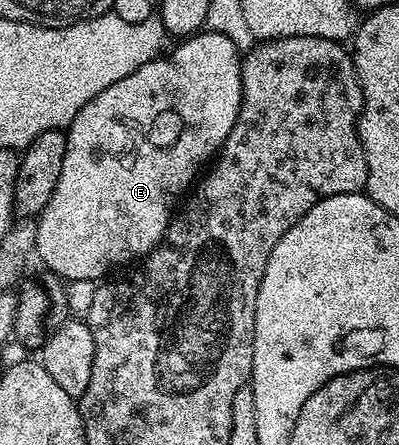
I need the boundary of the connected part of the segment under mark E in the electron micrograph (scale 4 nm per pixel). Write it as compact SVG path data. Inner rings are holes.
M198 32L186 37L182 42L185 43L182 46L175 47L170 58L158 56L153 61L143 64L143 68L123 76L123 80L111 84L111 88L99 92L81 109L75 116L75 120L69 123L65 135L67 156L63 156L63 172L59 172L59 184L55 184L55 192L51 196L51 200L45 205L44 210L41 211L36 219L36 257L45 261L46 271L52 272L60 279L68 280L69 282L101 280L108 275L105 274L108 270L113 270L116 266L121 266L124 262L131 261L132 258L137 258L136 260L144 259L151 249L151 242L144 238L149 226L164 228L169 225L175 213L175 207L178 205L177 197L181 193L184 195L194 185L195 179L202 173L203 167L220 151L221 146L227 140L227 136L237 119L237 114L241 111L242 55L239 53L237 45L231 40L227 40L225 34Z

